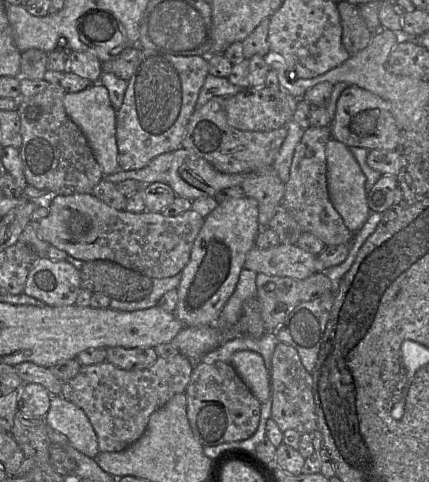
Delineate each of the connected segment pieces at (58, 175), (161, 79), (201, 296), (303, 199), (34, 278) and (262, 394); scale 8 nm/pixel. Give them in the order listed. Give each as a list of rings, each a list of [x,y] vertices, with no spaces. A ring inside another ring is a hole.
[[[49,83],[44,91],[18,99],[22,135],[19,153],[24,177],[29,185],[52,195],[92,193],[104,174],[86,136],[65,111],[65,93],[59,83]]]
[[[140,47],[139,52],[137,67],[127,80],[123,103],[116,111],[118,162],[124,171],[141,169],[158,155],[174,152],[181,147],[186,126],[196,109],[199,93],[209,74],[208,57],[173,56],[155,50],[143,50]]]
[[[247,196],[220,199],[216,208],[204,218],[203,226],[193,243],[189,262],[180,273],[181,279],[177,287],[178,303],[174,315],[185,327],[214,324],[235,291],[240,272],[244,268],[246,255],[254,246],[259,230],[257,201]]]
[[[330,125],[327,127],[309,126],[303,131],[291,162],[289,179],[284,184],[282,205],[299,224],[302,231],[312,233],[325,246],[347,245],[353,233],[343,223],[341,216],[332,206],[326,185],[326,143],[331,138]]]
[[[40,257],[28,273],[23,293],[58,307],[75,305],[80,288],[80,271],[72,264]]]
[[[239,351],[231,356],[229,364],[261,404],[271,401],[270,372],[261,355]]]

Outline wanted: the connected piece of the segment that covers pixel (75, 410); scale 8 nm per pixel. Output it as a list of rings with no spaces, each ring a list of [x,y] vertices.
[[[51,395],[50,408],[44,421],[49,427],[64,435],[70,444],[85,456],[95,459],[100,453],[96,432],[85,412],[62,396]]]

